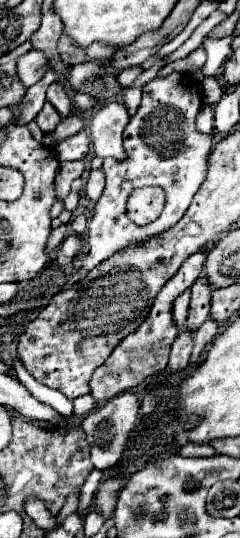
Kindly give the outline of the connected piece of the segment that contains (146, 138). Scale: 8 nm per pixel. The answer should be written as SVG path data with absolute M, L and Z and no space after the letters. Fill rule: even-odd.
M170 73L156 77L142 89L142 105L124 129L124 153L126 159L104 159L106 189L94 207L94 217L88 225L88 255L82 267L70 277L64 289L80 283L96 265L110 259L128 245L144 245L158 233L168 231L184 217L192 197L204 183L208 171L208 157L212 151L212 135L196 131L196 115L202 107L200 81L188 73ZM160 185L166 193L166 205L162 215L146 227L134 225L126 219L126 195L138 187Z

